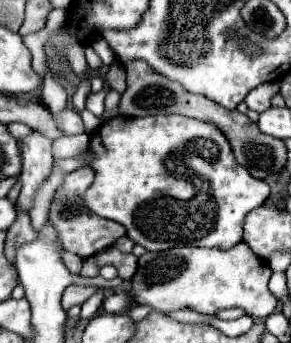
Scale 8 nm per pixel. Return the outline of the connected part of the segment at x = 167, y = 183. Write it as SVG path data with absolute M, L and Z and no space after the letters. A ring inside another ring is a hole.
M172 114L172 116L144 116L144 118L126 118L126 116L116 116L108 122L104 122L92 136L90 140L90 146L88 150L92 156L94 156L94 162L92 162L92 168L96 172L96 180L94 184L84 192L84 204L98 216L102 218L108 218L108 220L114 220L114 222L120 222L126 230L128 230L128 236L136 242L136 244L142 244L146 250L154 250L154 252L160 252L160 250L170 250L170 248L176 248L176 246L204 246L204 248L232 248L234 244L238 244L242 240L242 232L244 232L244 218L250 210L258 208L264 204L264 200L268 198L270 194L270 186L264 182L264 180L258 180L258 178L252 178L248 174L248 170L244 170L232 156L232 150L228 146L228 140L224 140L224 134L220 134L220 130L216 130L212 124L208 122L200 122L200 120L192 120L192 118L184 118L184 116L178 116L178 114ZM194 148L200 148L200 154L194 154ZM194 176L200 176L200 188L194 184Z

